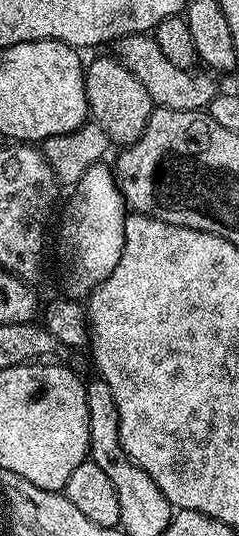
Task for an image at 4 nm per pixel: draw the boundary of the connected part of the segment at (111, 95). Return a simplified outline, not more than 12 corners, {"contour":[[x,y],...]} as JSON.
{"contour":[[118,58],[86,64],[87,109],[112,144],[141,137],[153,104]]}

